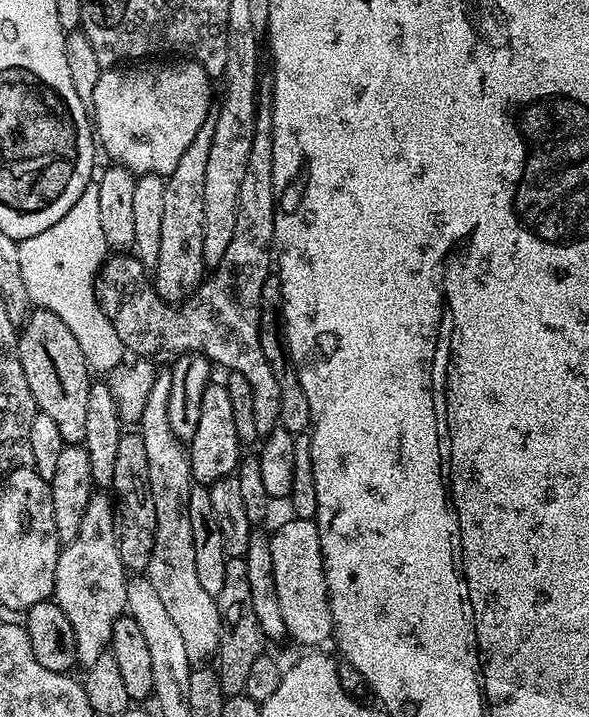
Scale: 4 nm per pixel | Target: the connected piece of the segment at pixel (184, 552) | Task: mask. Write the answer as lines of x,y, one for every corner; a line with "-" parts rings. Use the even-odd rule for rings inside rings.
157,371
154,386
150,386
150,398
146,398
146,410
138,422
138,435
146,446
146,463
150,465
148,495
154,502
156,529
154,550
146,569
148,580
154,586
158,599
166,605
170,619
182,634
188,659
204,662
207,656
215,657
220,646
222,625
216,597
206,594
202,582
198,582
198,569
194,562
194,530
190,527
190,490
194,487
192,462
187,447
170,430
170,382
172,373

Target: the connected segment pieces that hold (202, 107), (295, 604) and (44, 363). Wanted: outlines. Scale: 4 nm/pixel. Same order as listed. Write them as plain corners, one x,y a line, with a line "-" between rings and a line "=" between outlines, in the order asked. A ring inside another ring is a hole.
195,62
176,63
180,64
160,64
157,68
112,66
101,71
98,86
94,86
90,112
94,117
94,132
98,137
99,147
103,151
105,148
116,159
113,161
119,167
128,168
133,174
151,174
167,178
174,166
178,166
178,158
182,158
182,154
190,150
194,134
198,134
202,122
210,115
214,96
212,100
213,81
208,71
=
288,518
276,533
271,533
270,539
274,586
278,594
278,606
282,606
282,622
286,622
288,636
300,644
308,644
304,646
324,646
333,635
332,611
328,605
324,559
315,520
=
33,311
19,333
18,351
37,409
58,426
65,445
83,445
86,438
86,398
90,387
90,369
84,362
78,338
70,334
70,326
66,326
58,314

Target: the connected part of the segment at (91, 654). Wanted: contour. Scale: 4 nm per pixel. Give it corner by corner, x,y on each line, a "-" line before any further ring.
94,494
86,506
86,514
82,514
82,526
78,526
78,534
73,540
67,541
60,549
60,557
56,563
54,574
54,599
66,618
70,618
70,626
74,628
74,642
76,643
77,665
87,666
102,658
104,652
109,651
112,643
114,622
125,615
126,586
130,579
122,562
118,528
114,523
114,508
104,494

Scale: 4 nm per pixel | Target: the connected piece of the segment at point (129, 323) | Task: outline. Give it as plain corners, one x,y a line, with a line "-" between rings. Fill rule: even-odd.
112,254
105,259
98,277
101,301
116,300
116,312
111,313
114,330
129,353
152,354
155,348
169,348
172,354
184,353
184,336
180,328
188,324
189,316
182,307
167,304
160,298
144,263
132,254
-
148,275
148,276
147,276
-
156,308
156,312
154,311

